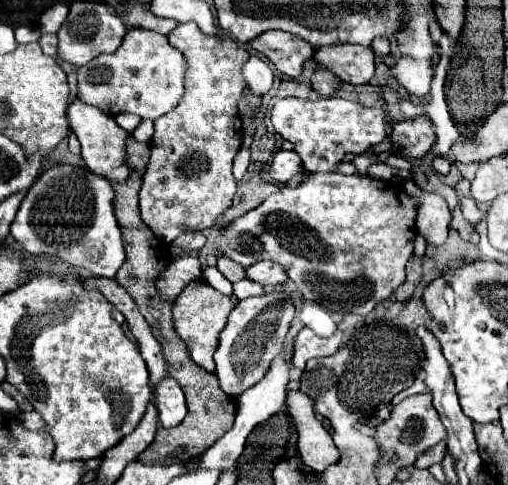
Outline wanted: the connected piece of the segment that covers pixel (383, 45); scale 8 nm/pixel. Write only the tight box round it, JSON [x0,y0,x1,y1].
[371,38,391,60]

